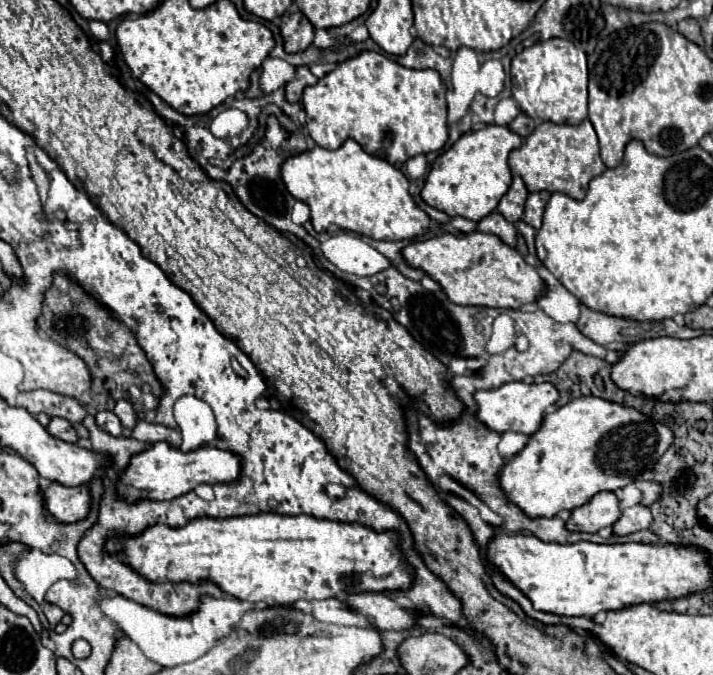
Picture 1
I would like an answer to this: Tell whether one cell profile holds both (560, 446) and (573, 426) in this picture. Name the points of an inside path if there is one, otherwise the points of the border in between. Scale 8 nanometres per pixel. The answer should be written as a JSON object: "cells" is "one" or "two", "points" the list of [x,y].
{"cells":"one","points":[[561,434]]}

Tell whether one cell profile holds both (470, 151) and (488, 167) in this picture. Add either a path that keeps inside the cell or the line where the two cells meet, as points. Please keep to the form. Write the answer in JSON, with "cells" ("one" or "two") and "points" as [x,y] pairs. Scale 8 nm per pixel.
{"cells":"one","points":[[476,164]]}

